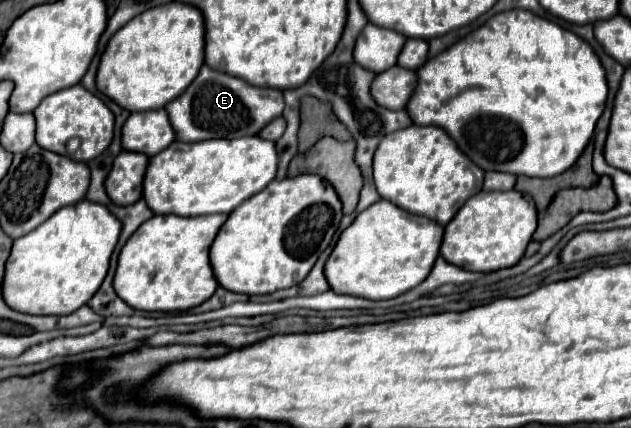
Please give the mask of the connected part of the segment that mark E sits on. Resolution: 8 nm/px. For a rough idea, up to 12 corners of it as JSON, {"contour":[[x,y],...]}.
{"contour":[[202,66],[166,106],[176,140],[258,134],[284,94]]}

